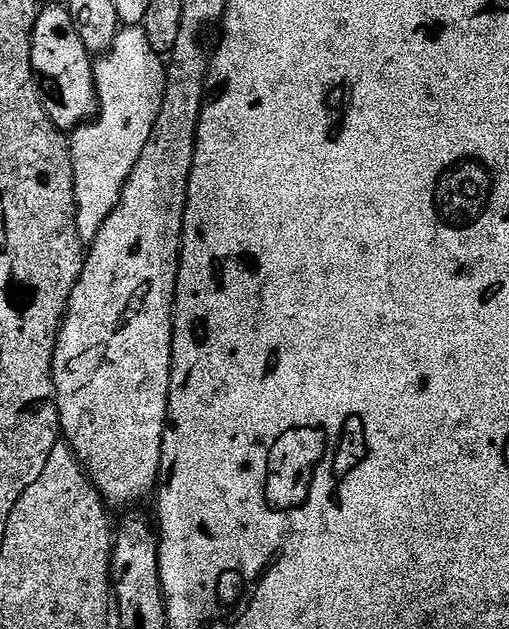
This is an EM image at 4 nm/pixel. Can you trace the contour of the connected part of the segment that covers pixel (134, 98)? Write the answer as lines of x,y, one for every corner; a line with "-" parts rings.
142,26
120,29
113,45
108,49
107,54
94,64
94,69
97,114
83,126
75,128
69,139
71,164
75,178
77,233
87,245
90,245
97,237
97,233
101,229
101,225
105,225
109,213
113,213
123,192
125,181
129,177
129,173
133,173
133,165
137,165
137,157
141,157
141,149
145,149
145,145
153,133
153,125
157,125
157,117
161,113
161,105
165,101
165,89
167,88
167,69
164,56
154,51

